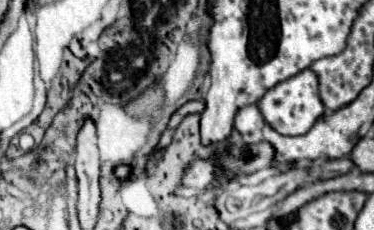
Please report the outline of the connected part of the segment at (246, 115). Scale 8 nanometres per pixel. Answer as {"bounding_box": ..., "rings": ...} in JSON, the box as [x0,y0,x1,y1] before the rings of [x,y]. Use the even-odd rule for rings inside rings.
{"bounding_box":[234,105,264,135],"rings":[[[250,105],[250,107],[242,107],[242,111],[238,111],[236,119],[234,119],[234,127],[244,135],[244,133],[252,133],[254,129],[260,129],[264,125],[262,113],[258,111],[258,105]]]}

